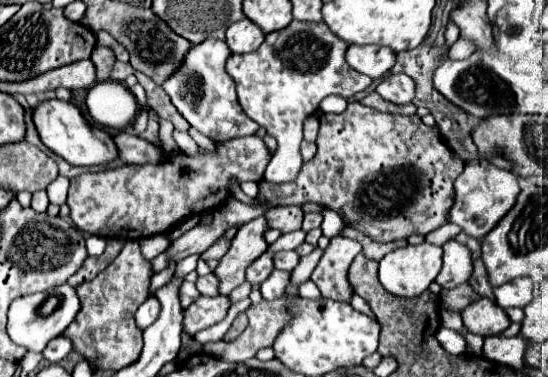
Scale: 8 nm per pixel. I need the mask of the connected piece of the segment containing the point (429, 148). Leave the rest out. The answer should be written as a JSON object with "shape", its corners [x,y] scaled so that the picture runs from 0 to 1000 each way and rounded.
{"shape":[[[637,271],[633,292],[622,297],[622,302],[589,302],[582,308],[586,318],[586,340],[582,340],[582,361],[578,361],[578,408],[571,424],[557,430],[542,477],[538,483],[527,483],[527,488],[513,488],[513,493],[498,493],[498,488],[484,488],[484,477],[473,488],[473,531],[484,531],[487,546],[527,546],[527,541],[557,541],[557,536],[575,536],[575,541],[586,541],[586,546],[597,546],[611,562],[622,568],[626,589],[644,599],[648,610],[662,615],[666,626],[673,626],[677,637],[684,642],[717,642],[724,631],[746,631],[750,621],[783,621],[786,610],[797,610],[801,599],[816,594],[816,568],[819,568],[819,552],[827,546],[830,536],[830,499],[827,499],[827,477],[845,456],[845,435],[838,424],[827,419],[819,387],[808,377],[805,355],[797,350],[797,340],[783,340],[776,334],[761,308],[721,308],[721,302],[699,302],[699,297],[688,297],[681,286],[670,286],[670,281],[659,281],[655,271]]]}

